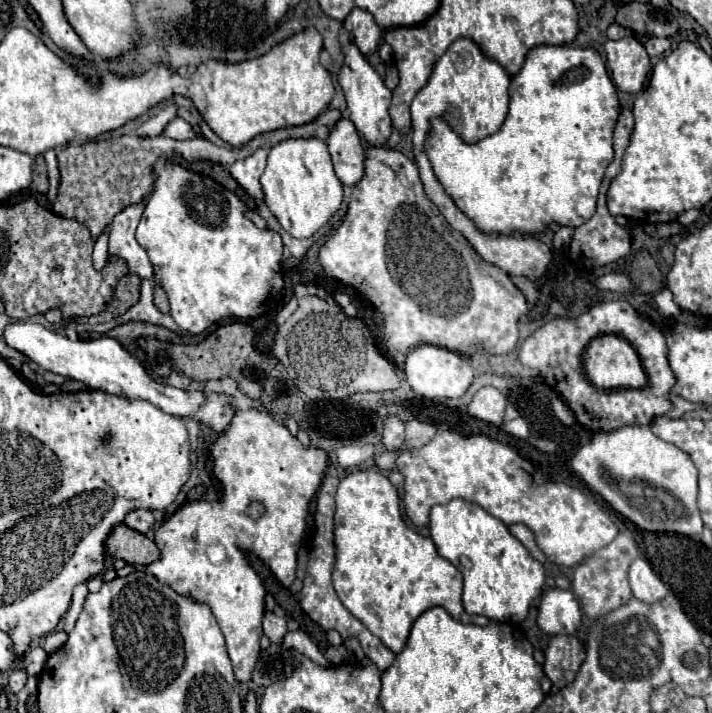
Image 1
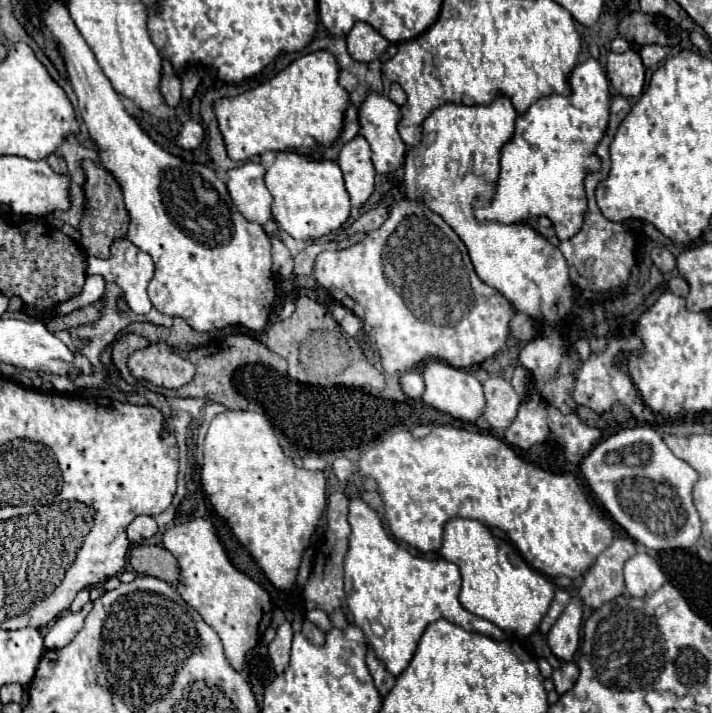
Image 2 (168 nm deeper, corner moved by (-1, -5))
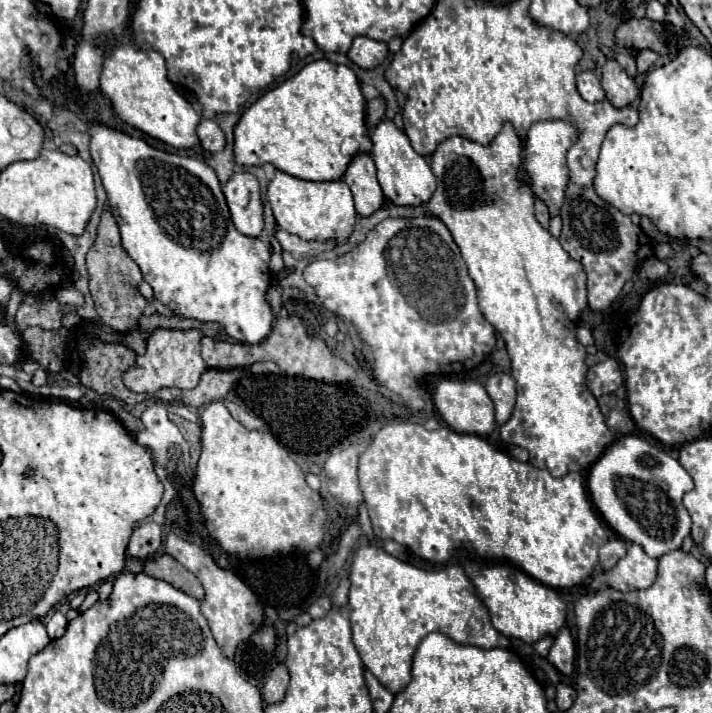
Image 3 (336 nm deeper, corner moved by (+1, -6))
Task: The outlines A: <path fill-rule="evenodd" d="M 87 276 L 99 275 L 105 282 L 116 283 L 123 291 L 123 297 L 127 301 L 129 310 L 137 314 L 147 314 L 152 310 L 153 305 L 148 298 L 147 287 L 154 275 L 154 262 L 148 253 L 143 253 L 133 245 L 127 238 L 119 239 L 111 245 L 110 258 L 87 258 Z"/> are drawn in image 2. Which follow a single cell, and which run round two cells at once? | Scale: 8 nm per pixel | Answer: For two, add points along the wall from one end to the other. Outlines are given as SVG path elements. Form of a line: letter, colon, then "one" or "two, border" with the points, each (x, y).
A: one

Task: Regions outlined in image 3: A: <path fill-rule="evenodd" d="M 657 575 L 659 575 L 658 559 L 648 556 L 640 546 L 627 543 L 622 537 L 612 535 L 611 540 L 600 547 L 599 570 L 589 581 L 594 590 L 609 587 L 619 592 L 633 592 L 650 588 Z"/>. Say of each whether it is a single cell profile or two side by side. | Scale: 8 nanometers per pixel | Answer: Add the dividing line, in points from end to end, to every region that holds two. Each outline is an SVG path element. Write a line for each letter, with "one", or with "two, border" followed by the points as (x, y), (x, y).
A: two, border (627, 543), (625, 554), (610, 569), (607, 571), (599, 570)

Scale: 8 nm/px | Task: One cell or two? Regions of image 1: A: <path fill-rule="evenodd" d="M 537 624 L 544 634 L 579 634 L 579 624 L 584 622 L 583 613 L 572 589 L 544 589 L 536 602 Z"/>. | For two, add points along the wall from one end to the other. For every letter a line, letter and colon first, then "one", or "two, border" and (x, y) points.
A: one

